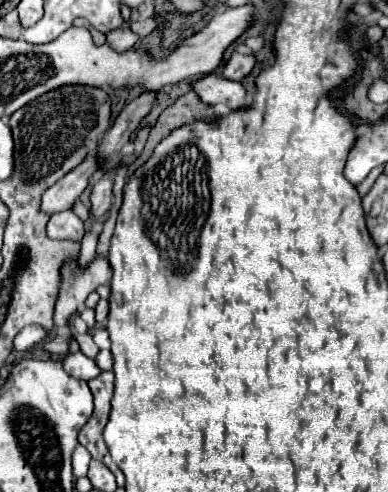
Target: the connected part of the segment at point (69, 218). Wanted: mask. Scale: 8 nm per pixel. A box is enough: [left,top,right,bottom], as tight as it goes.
[46,212,84,242]

